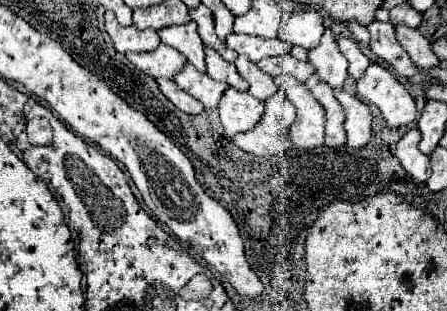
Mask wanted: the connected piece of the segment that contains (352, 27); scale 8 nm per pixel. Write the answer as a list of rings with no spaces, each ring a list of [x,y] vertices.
[[[347,21],[347,27],[349,27],[349,31],[357,43],[369,45],[369,31],[363,25],[359,25],[357,21]]]

